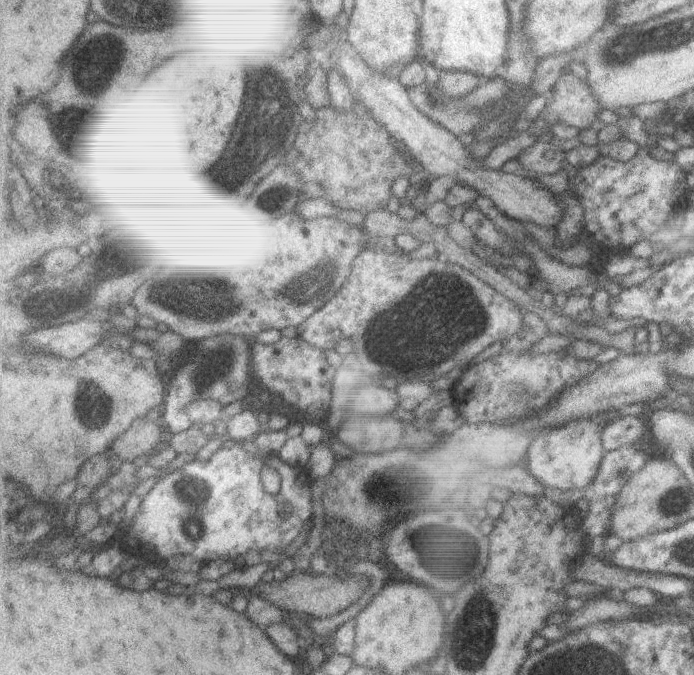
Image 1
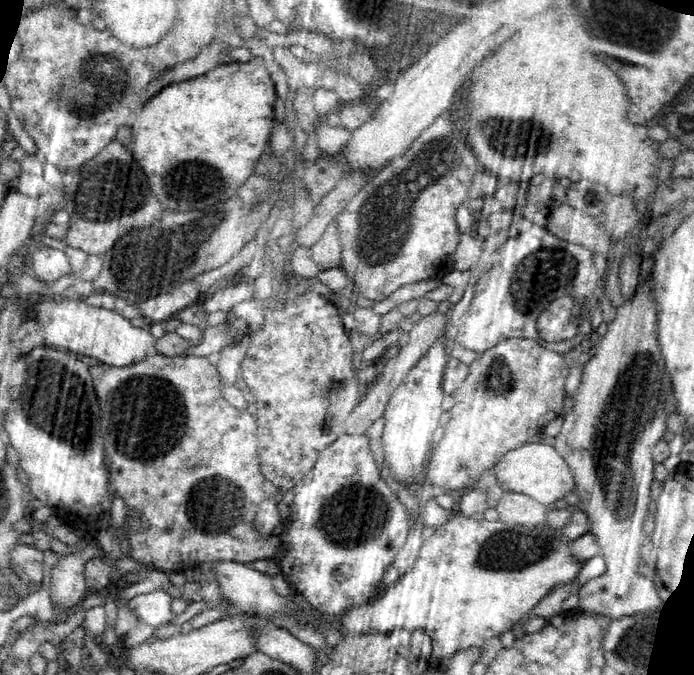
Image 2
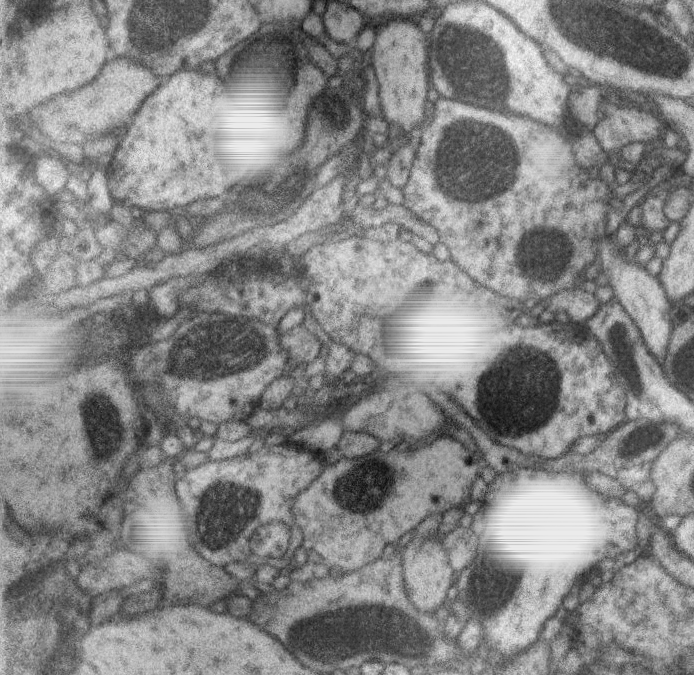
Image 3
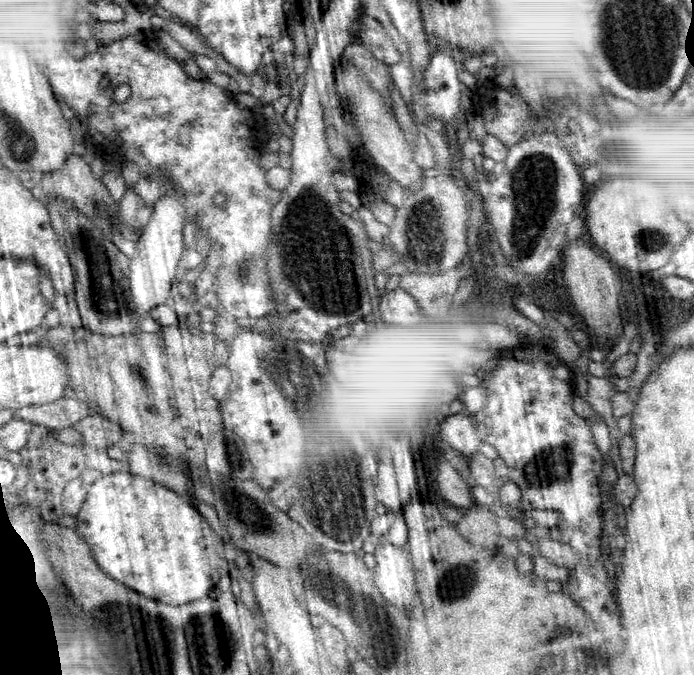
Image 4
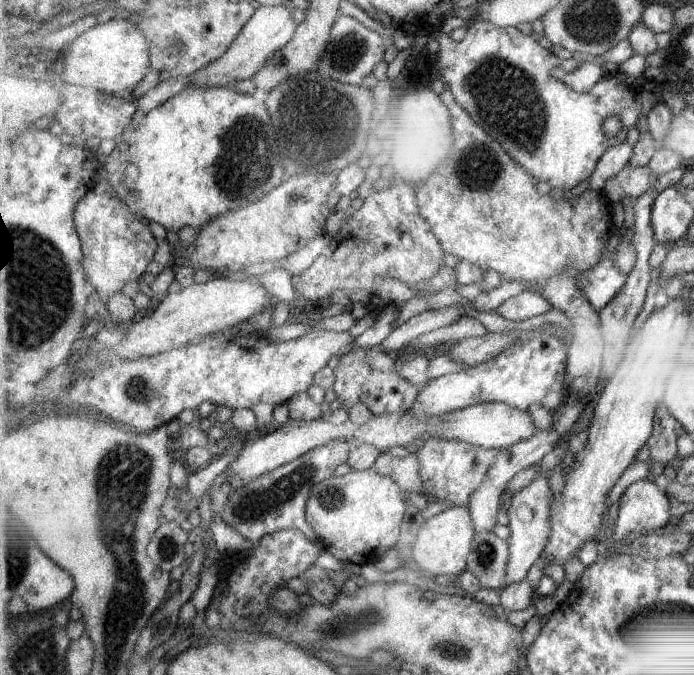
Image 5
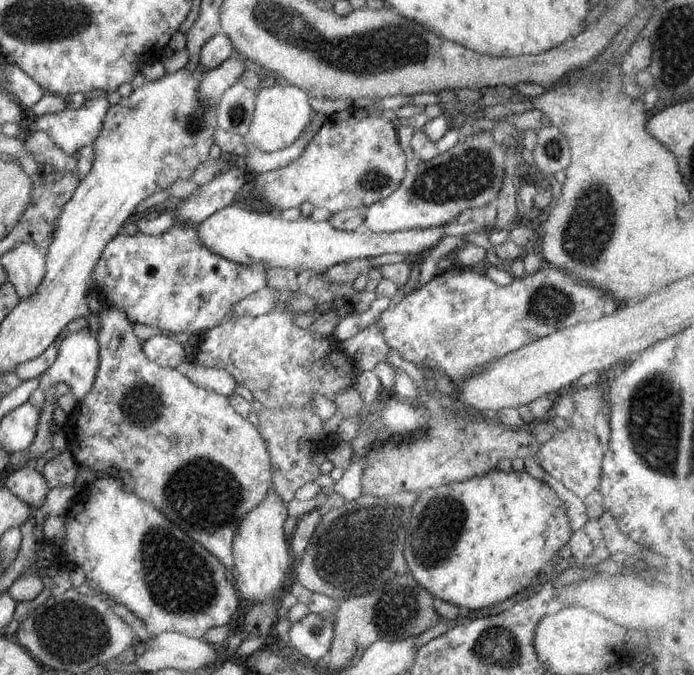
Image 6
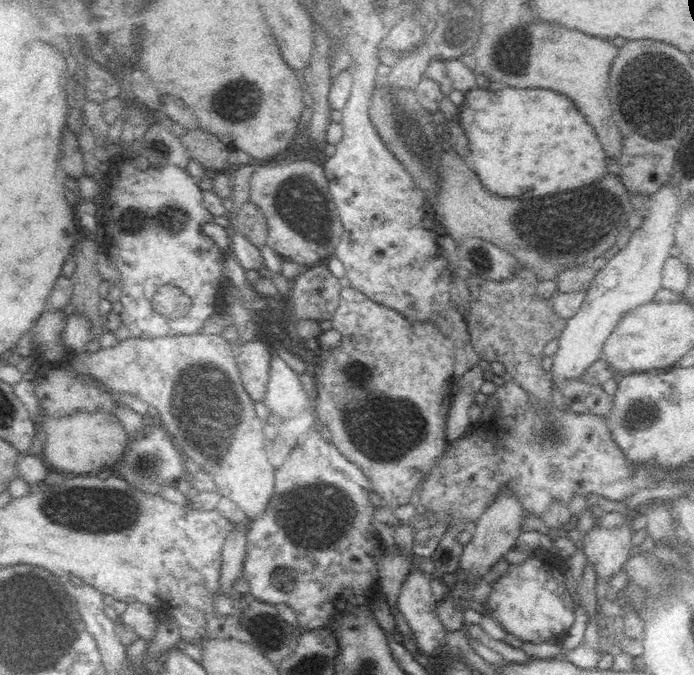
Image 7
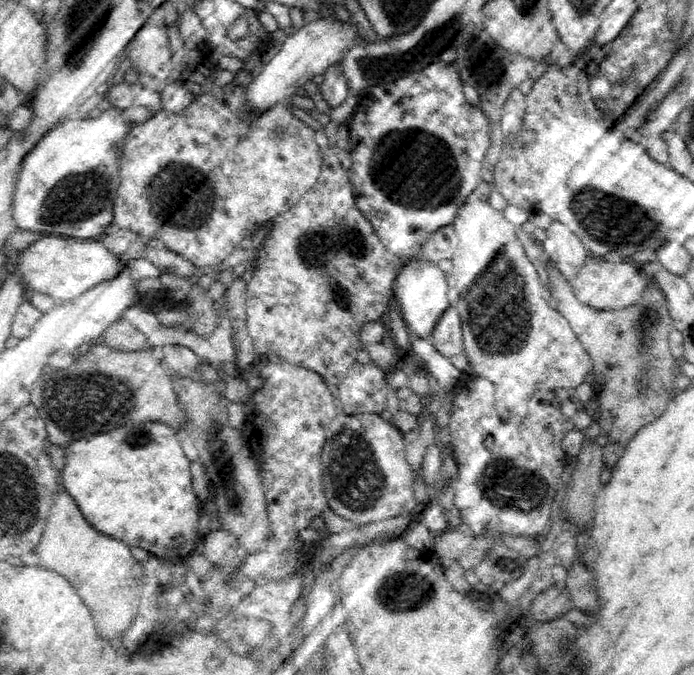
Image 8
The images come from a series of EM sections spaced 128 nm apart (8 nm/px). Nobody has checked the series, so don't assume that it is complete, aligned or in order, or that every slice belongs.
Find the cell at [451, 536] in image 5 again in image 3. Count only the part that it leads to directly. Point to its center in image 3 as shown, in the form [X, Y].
[429, 575]

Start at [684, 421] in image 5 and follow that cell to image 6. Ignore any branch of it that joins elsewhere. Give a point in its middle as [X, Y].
[22, 265]

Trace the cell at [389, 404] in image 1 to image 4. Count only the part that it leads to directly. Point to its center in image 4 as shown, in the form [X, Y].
[399, 307]

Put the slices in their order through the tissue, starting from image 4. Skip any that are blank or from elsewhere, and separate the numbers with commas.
4, 1, 7, 8, 3, 2, 6, 5

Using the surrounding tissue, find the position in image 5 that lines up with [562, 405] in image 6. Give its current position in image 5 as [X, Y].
[127, 291]

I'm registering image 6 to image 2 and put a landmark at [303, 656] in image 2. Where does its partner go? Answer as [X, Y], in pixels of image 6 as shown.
[33, 269]

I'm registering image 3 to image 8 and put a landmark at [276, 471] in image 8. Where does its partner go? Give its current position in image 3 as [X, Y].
[208, 277]

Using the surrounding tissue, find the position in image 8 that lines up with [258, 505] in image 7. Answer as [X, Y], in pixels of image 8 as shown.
[471, 194]

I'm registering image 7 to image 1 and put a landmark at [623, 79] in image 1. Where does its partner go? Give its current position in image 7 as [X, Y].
[643, 572]

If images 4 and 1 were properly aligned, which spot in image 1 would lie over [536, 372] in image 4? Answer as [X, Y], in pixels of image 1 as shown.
[273, 515]

